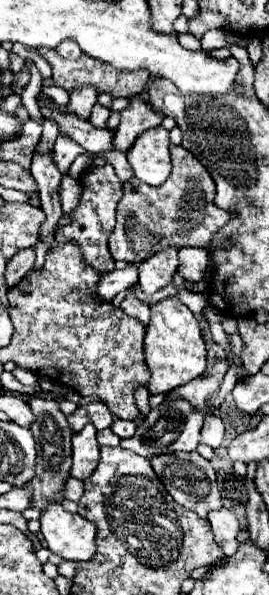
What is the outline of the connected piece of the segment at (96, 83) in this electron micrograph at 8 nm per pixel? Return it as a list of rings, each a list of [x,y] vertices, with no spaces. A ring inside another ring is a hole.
[[[36,49],[50,65],[52,65],[52,81],[58,87],[64,87],[68,93],[72,93],[76,87],[82,85],[90,85],[94,87],[98,93],[110,93],[112,97],[130,97],[134,93],[142,93],[144,85],[150,79],[150,73],[146,69],[136,69],[136,71],[118,71],[112,65],[94,59],[90,55],[82,55],[78,61],[72,59],[64,59],[62,55],[56,53],[56,49]]]

